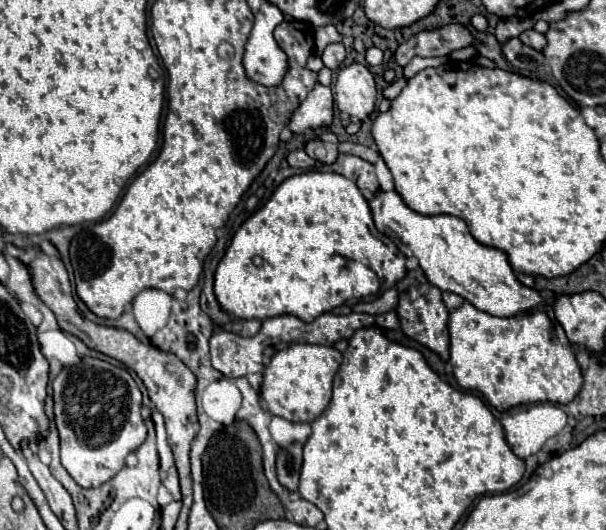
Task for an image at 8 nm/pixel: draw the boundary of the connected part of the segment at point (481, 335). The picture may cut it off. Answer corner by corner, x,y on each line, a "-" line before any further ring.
463,302
461,308
457,308
451,316
449,316
449,336
451,336
451,364
453,364
453,374
455,374
455,380
459,382
461,388
465,390
477,390
479,394
483,394
483,398
493,406
497,408
499,412
503,410
509,410
509,408
515,408
515,406
521,406
521,404
535,404
535,402
555,402
555,404
567,404
571,402
571,398
575,398
575,394
579,394
581,390
581,382
583,382
583,376
581,376
581,368
575,360
575,354
573,354
573,348
563,332
563,328
553,322
545,308
543,306
537,306
537,308
531,308
531,312
521,312
517,316
511,316
511,318
497,318
497,316
491,316
487,312
481,312
477,310
475,306
471,306
469,302

